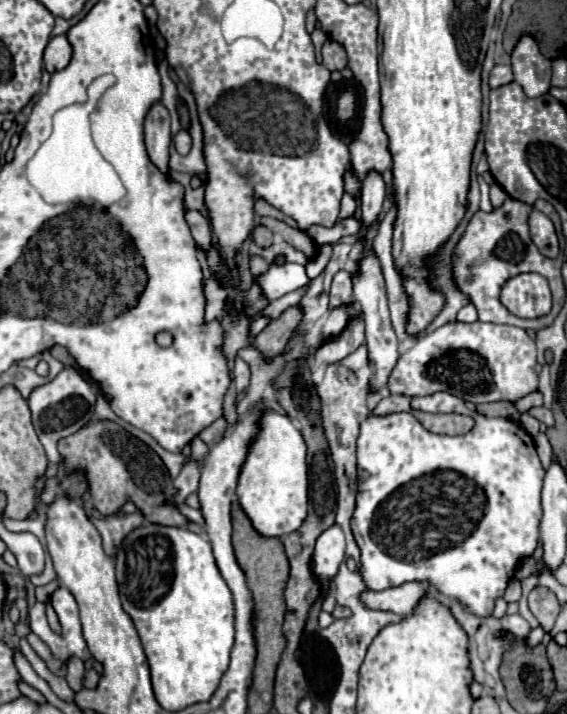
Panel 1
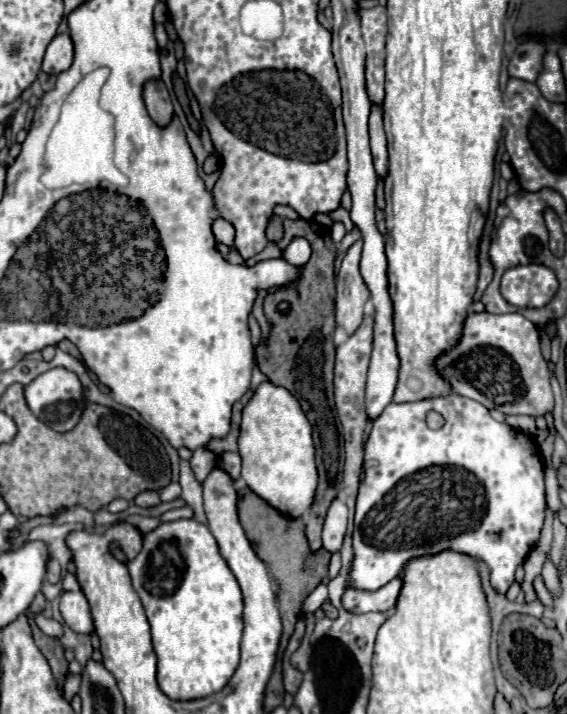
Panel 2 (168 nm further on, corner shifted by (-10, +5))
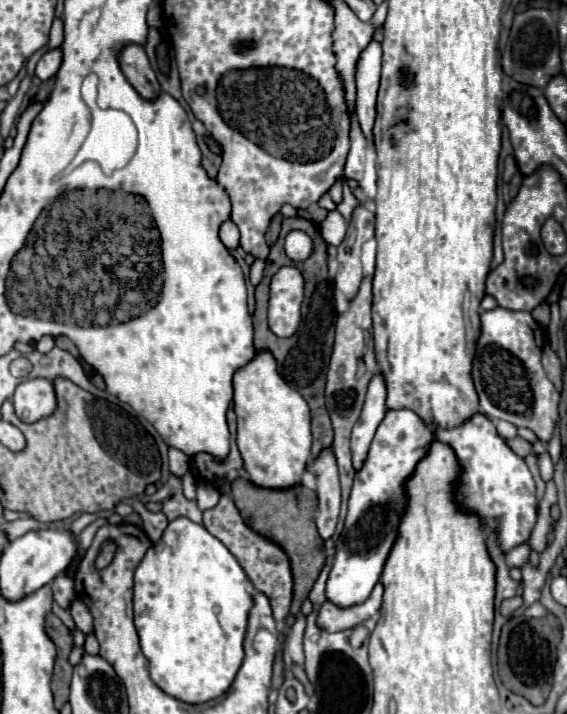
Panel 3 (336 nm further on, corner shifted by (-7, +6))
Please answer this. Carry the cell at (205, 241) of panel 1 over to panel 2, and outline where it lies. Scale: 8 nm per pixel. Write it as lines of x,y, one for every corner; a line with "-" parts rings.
218,217
212,223
212,233
214,233
218,243
224,243
224,245
232,245
234,243
234,227
222,217

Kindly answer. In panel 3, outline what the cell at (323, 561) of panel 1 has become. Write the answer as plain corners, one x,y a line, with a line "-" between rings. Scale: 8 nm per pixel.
321,450
317,458
307,464
307,472
315,476
317,482
317,530
323,540
331,538
335,532
335,524
339,518
339,504
341,504
341,490
339,490
339,472
337,472
337,458
333,450

